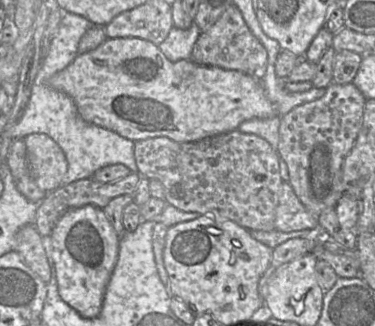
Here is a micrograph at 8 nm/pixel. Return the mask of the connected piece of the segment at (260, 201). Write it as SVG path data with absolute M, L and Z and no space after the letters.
M238 129L198 142L180 143L167 137L155 137L136 141L134 156L137 174L160 181L165 189L164 200L177 209L231 220L247 230L275 230L276 208L283 180L279 167L280 155L265 139L253 134L244 134Z

